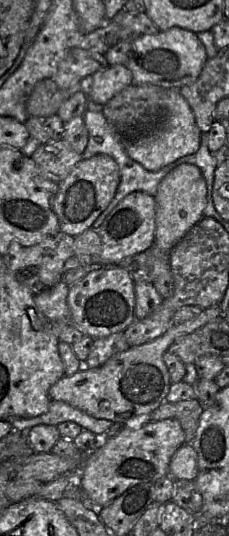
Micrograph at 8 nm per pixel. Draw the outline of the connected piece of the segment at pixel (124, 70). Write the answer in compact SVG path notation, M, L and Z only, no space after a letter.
M125 65L108 66L94 73L88 83L85 82L85 92L94 103L104 106L126 86L133 84L133 75Z

